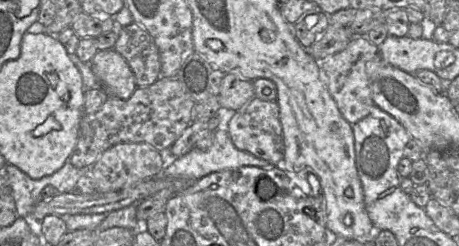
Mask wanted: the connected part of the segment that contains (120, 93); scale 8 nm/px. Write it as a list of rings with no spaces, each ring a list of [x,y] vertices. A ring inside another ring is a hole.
[[[114,49],[98,50],[90,66],[99,87],[115,98],[126,100],[137,88],[131,68]]]

